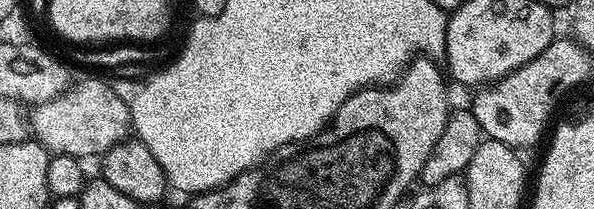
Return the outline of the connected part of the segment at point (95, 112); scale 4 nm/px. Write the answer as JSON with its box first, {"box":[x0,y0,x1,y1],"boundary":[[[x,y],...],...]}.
{"box":[28,79,131,161],"boundary":[[[101,79],[74,82],[59,97],[36,104],[28,118],[32,138],[46,151],[54,155],[73,155],[82,161],[88,160],[88,155],[106,155],[131,135],[127,99]]]}

